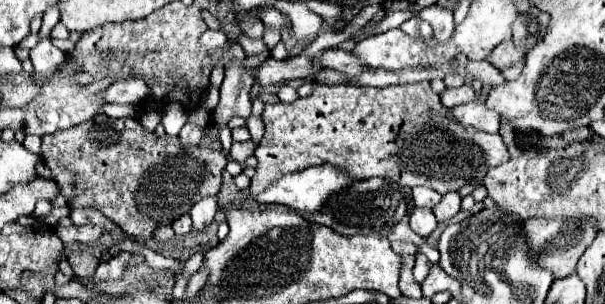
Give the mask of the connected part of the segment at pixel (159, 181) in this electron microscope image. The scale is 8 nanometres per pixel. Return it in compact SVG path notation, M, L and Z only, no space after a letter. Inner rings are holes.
M107 115L79 123L65 131L45 135L41 141L41 155L43 163L51 169L53 179L59 183L61 195L67 197L71 209L93 207L117 223L127 235L133 235L137 239L151 239L157 227L171 225L175 219L189 213L189 209L199 199L217 195L221 187L221 173L227 165L223 151L203 149L199 145L183 147L179 143L179 137L157 137L155 133L145 131L137 119L113 119Z

